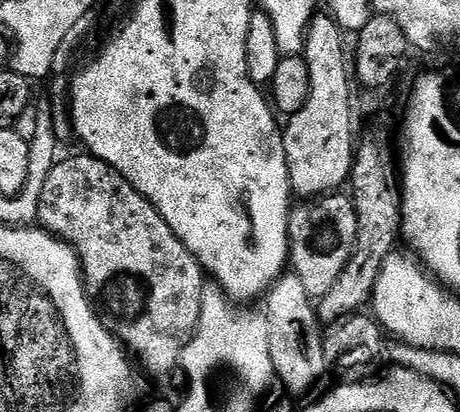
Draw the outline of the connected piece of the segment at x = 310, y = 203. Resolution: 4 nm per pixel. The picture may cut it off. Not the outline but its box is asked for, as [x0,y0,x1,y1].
[287,195,357,298]

